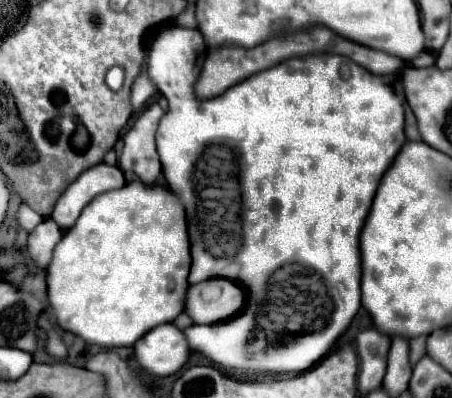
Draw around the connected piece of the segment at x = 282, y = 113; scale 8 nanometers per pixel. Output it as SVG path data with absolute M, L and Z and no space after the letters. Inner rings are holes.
M166 28L162 34L158 34L152 42L150 48L150 58L148 58L148 74L152 76L152 82L156 84L156 88L166 96L168 100L168 112L162 116L160 126L158 126L158 134L156 134L156 150L162 162L162 174L168 182L168 188L174 196L178 196L178 190L182 190L182 204L186 208L186 222L188 222L188 232L190 232L190 248L192 248L192 266L190 266L190 276L188 282L196 284L200 280L208 280L208 278L228 278L236 284L240 284L246 292L246 304L242 314L224 320L224 322L216 322L208 324L208 326L190 326L184 330L184 336L188 340L188 348L190 352L198 352L204 358L208 358L210 362L214 362L214 366L226 374L226 376L238 376L238 378L246 378L252 380L256 376L268 376L268 374L298 374L308 370L312 364L316 364L330 348L332 344L338 340L338 336L342 336L346 332L346 328L350 326L352 318L356 316L358 308L360 308L360 250L358 250L358 236L360 230L364 226L364 220L368 216L370 204L374 200L378 182L382 178L382 174L388 170L388 166L392 164L396 152L400 150L400 144L406 140L404 136L404 88L400 82L400 74L390 74L390 76L372 76L370 72L366 72L364 68L360 68L356 62L348 62L346 56L308 56L308 58L300 58L300 60L286 60L284 64L278 64L276 68L268 68L256 76L250 76L248 80L240 82L238 86L228 88L228 92L212 98L212 100L196 100L194 98L194 82L196 76L200 74L200 68L207 56L208 48L204 44L204 38L200 36L200 32L196 30L188 30L188 28ZM284 264L300 264L306 266L314 272L318 272L324 278L324 284L328 288L328 294L334 302L334 312L332 312L332 320L330 324L320 330L320 332L312 332L312 334L304 334L300 338L296 338L294 342L280 346L280 348L270 348L268 352L260 352L254 354L248 350L250 342L252 342L252 332L256 328L256 316L258 312L264 308L264 300L266 300L266 282L270 278L270 274L274 270L278 270Z

